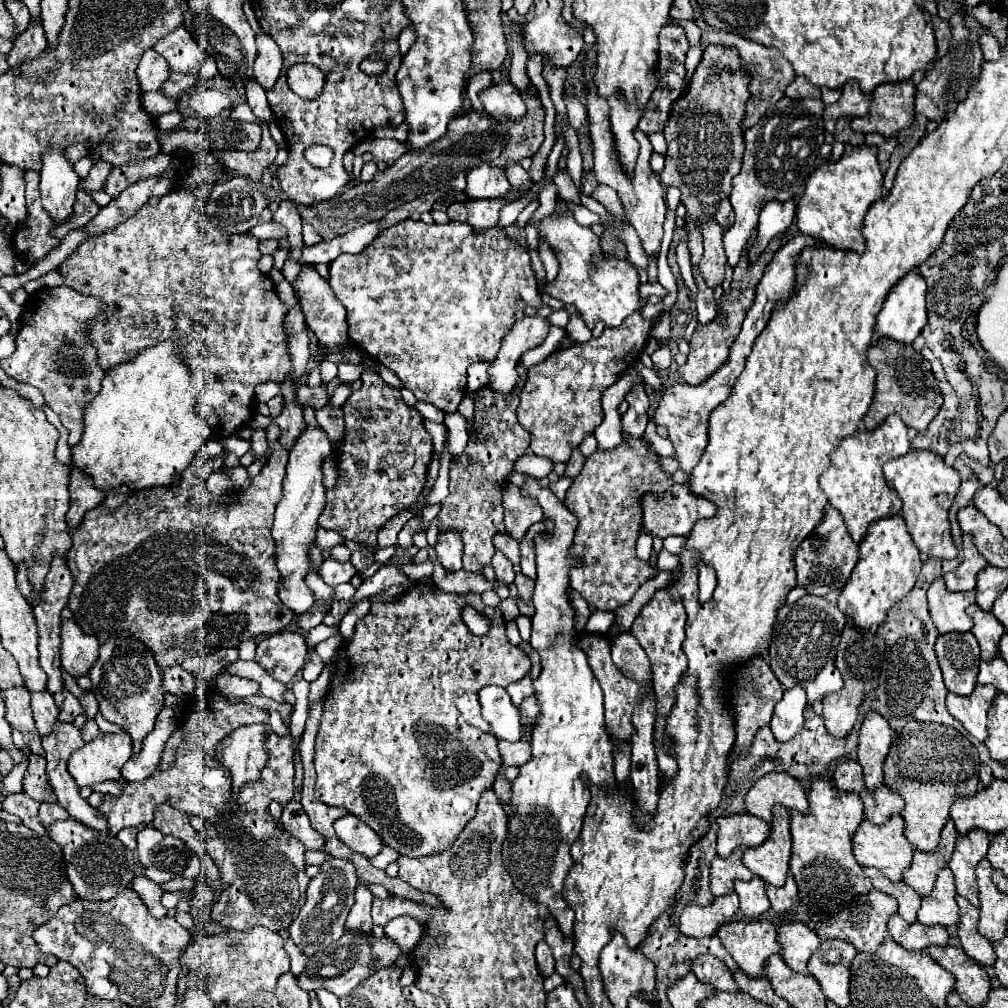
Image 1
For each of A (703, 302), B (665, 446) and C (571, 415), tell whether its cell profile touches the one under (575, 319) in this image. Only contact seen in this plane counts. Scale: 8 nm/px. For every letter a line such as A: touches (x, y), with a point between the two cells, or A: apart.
A: apart
B: apart
C: touches (584, 342)

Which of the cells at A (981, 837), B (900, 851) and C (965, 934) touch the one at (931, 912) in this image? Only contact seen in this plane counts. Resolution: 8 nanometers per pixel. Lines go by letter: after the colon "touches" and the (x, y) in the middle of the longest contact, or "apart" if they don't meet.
A: touches (953, 878)
B: apart
C: touches (958, 908)

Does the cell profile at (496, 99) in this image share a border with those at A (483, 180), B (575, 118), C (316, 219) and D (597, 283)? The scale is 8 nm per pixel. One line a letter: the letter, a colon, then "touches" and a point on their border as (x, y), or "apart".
A: apart
B: apart
C: touches (522, 101)
D: apart

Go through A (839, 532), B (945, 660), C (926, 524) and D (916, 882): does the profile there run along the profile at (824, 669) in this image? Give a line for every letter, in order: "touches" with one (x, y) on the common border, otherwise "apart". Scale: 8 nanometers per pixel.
A: touches (823, 595)
B: apart
C: apart
D: apart

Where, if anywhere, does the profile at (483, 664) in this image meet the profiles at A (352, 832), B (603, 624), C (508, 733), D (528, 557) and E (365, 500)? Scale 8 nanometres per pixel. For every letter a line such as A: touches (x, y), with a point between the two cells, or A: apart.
A: touches (368, 825)
B: apart
C: touches (489, 685)
D: apart
E: apart

